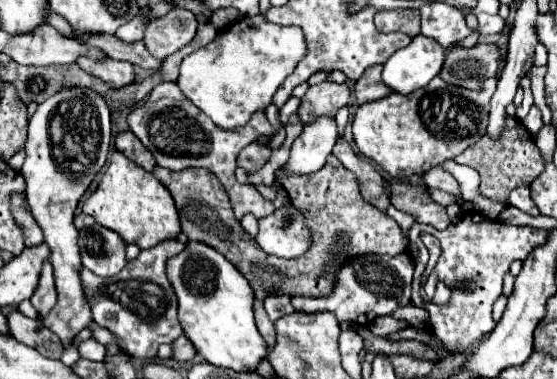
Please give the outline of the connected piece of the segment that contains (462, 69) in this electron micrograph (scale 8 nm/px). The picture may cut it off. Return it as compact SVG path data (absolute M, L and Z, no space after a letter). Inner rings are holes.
M477 43L473 47L455 47L447 53L439 77L465 89L481 89L483 81L499 71L499 49Z

